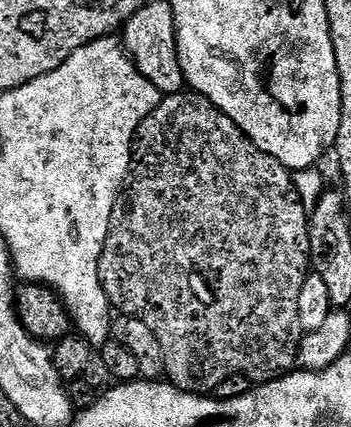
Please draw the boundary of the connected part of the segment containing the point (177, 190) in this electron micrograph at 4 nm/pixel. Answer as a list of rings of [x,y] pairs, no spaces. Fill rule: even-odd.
[[[180,91],[174,95],[167,95],[159,102],[159,106],[145,118],[135,132],[135,144],[133,146],[134,165],[129,174],[129,184],[124,188],[119,204],[115,210],[109,214],[111,218],[111,230],[107,236],[106,243],[103,244],[103,254],[99,260],[99,278],[107,289],[107,298],[111,301],[112,310],[118,311],[125,317],[136,317],[141,319],[157,335],[157,340],[161,342],[161,351],[165,351],[166,376],[170,384],[178,389],[184,389],[187,393],[197,393],[200,395],[210,394],[229,375],[240,373],[245,375],[252,383],[262,383],[265,381],[278,381],[285,373],[290,373],[296,368],[299,359],[299,342],[301,340],[301,330],[299,328],[299,316],[297,315],[297,299],[301,299],[301,287],[305,279],[309,276],[309,254],[311,252],[311,234],[309,232],[309,209],[303,206],[303,201],[299,198],[299,193],[295,190],[295,185],[291,182],[292,174],[277,159],[273,159],[265,151],[261,151],[254,143],[235,126],[233,119],[225,115],[213,104],[208,97],[203,97],[194,91]]]

